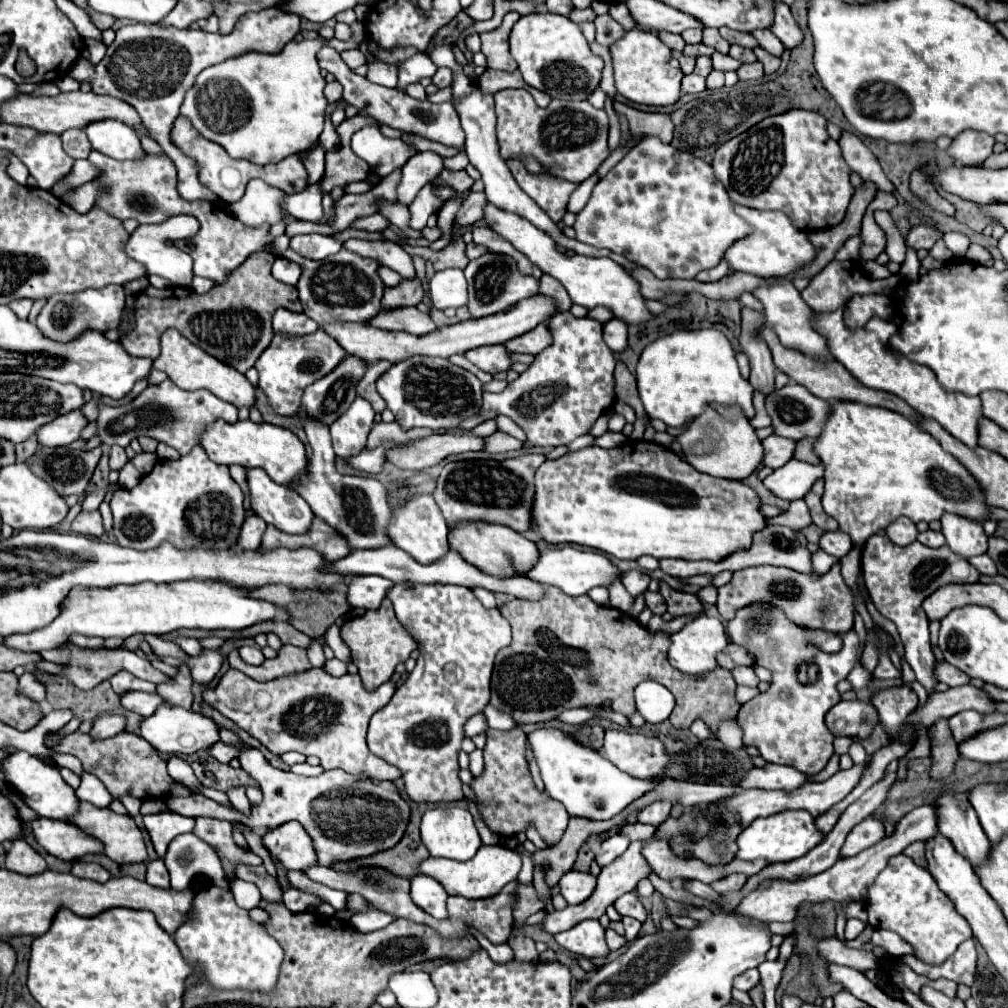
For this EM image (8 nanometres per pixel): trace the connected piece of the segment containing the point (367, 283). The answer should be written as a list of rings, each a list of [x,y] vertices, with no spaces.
[[[293,250],[283,252],[285,258],[297,262],[303,266],[301,272],[301,284],[307,288],[309,294],[299,294],[299,300],[303,304],[303,312],[313,318],[319,326],[325,322],[367,322],[381,310],[381,298],[385,284],[377,276],[377,260],[361,258],[357,254],[351,254],[347,250],[341,250],[339,254],[333,254],[325,260],[305,260]]]

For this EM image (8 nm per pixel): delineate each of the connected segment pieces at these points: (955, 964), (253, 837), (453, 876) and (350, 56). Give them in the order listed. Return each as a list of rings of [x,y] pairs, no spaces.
[[[967,940],[963,942],[957,952],[953,956],[949,956],[943,964],[937,964],[937,966],[929,966],[925,962],[921,962],[919,958],[907,954],[907,956],[901,956],[901,962],[905,966],[909,966],[911,970],[915,970],[917,974],[923,974],[931,980],[937,980],[937,978],[947,978],[947,980],[953,980],[953,982],[961,982],[961,984],[967,984],[971,986],[973,984],[973,978],[975,978],[975,966],[977,966],[977,952],[975,952],[975,942],[973,940]]]
[[[235,822],[235,826],[244,835],[249,849],[262,859],[263,865],[265,866],[267,873],[273,876],[277,880],[277,882],[279,882],[279,886],[281,886],[281,890],[283,890],[284,892],[286,887],[279,881],[277,871],[272,862],[270,853],[262,845],[261,837],[258,834],[256,834],[253,830],[243,826],[238,822]]]
[[[481,846],[479,852],[467,860],[467,862],[457,862],[457,860],[447,860],[447,858],[427,858],[421,862],[421,866],[415,872],[429,874],[437,878],[445,890],[453,896],[465,896],[465,898],[489,898],[495,896],[505,884],[513,882],[521,870],[521,856],[507,848],[507,846]]]
[[[345,50],[345,52],[341,52],[341,58],[345,60],[345,64],[347,64],[351,70],[355,70],[357,66],[361,66],[361,64],[367,62],[365,56],[363,56],[361,52],[357,52],[357,50]]]

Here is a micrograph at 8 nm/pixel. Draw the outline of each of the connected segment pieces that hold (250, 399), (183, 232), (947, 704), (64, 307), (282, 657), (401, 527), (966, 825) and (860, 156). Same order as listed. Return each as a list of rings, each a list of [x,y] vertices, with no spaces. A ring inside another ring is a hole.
[[[169,328],[169,330],[163,332],[163,336],[161,336],[161,354],[159,354],[159,358],[153,360],[153,366],[157,370],[163,370],[183,390],[207,388],[217,398],[221,398],[221,400],[225,400],[229,404],[235,404],[237,408],[243,408],[243,406],[253,408],[255,402],[257,402],[257,398],[255,398],[257,386],[251,384],[245,374],[235,372],[235,368],[231,368],[229,364],[223,364],[217,358],[213,358],[211,354],[199,350],[199,346],[191,344],[175,328]]]
[[[181,214],[181,216],[173,216],[163,224],[155,224],[155,226],[137,226],[135,232],[129,234],[127,242],[123,244],[123,252],[127,252],[127,256],[131,256],[133,260],[141,262],[147,270],[147,276],[161,276],[167,278],[173,286],[191,286],[193,280],[193,272],[191,272],[191,256],[175,246],[169,246],[167,240],[179,240],[179,238],[191,238],[199,232],[199,222],[193,216]]]
[[[961,686],[961,688],[949,688],[947,692],[937,692],[927,698],[925,706],[915,710],[915,714],[909,718],[909,724],[917,728],[923,724],[929,728],[937,718],[951,718],[953,714],[959,714],[963,710],[977,710],[983,714],[991,714],[997,710],[997,702],[991,700],[981,688],[977,686]]]
[[[115,284],[99,288],[99,290],[87,288],[87,290],[75,292],[75,294],[53,294],[51,300],[47,300],[47,304],[43,306],[41,314],[37,316],[37,328],[49,340],[71,342],[89,328],[99,330],[99,332],[117,328],[119,320],[121,320],[123,304],[125,304],[125,290],[123,290],[123,286],[115,286]]]
[[[283,644],[283,646],[279,648],[277,658],[265,660],[265,662],[259,664],[259,666],[249,666],[249,664],[245,664],[245,662],[241,660],[241,656],[239,656],[237,650],[231,650],[231,652],[227,654],[227,660],[229,660],[231,668],[241,670],[243,674],[255,678],[257,682],[269,682],[269,680],[275,680],[275,678],[281,678],[281,676],[293,676],[312,667],[306,650],[291,644]]]
[[[421,494],[407,500],[401,508],[395,508],[391,512],[391,522],[387,528],[387,534],[391,536],[393,544],[397,548],[403,548],[409,556],[415,556],[419,564],[431,564],[431,560],[441,560],[451,548],[449,548],[449,530],[443,520],[443,514],[439,512],[439,506],[435,504],[433,496]]]
[[[967,794],[943,796],[937,800],[937,812],[939,832],[951,840],[953,848],[957,848],[957,852],[967,858],[973,868],[975,864],[983,864],[983,860],[987,860],[987,852],[991,852],[991,844]]]
[[[841,132],[839,138],[839,146],[843,152],[845,162],[849,164],[851,170],[855,170],[863,180],[871,180],[877,184],[879,190],[887,190],[893,192],[893,184],[887,180],[887,176],[883,174],[879,160],[875,158],[875,154],[863,144],[863,140],[859,136],[855,136],[853,132]]]

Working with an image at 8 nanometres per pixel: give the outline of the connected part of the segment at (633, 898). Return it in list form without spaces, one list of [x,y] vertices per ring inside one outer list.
[[[629,892],[629,894],[623,894],[619,900],[615,900],[615,910],[621,914],[621,916],[631,916],[631,918],[637,918],[639,922],[643,922],[647,918],[647,912],[643,908],[643,904],[639,902],[637,894],[635,892]]]

